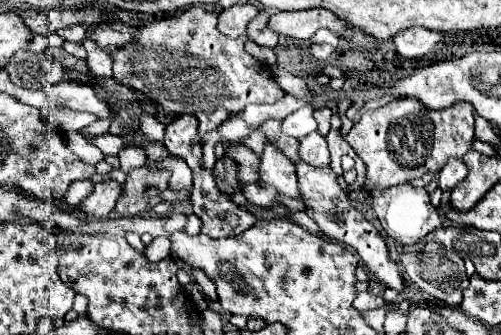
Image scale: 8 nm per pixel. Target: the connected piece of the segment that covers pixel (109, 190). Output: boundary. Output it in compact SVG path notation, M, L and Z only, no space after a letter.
M117 181L95 183L93 193L85 201L81 201L79 211L93 215L93 217L107 217L113 211L119 193L121 193L121 187Z

